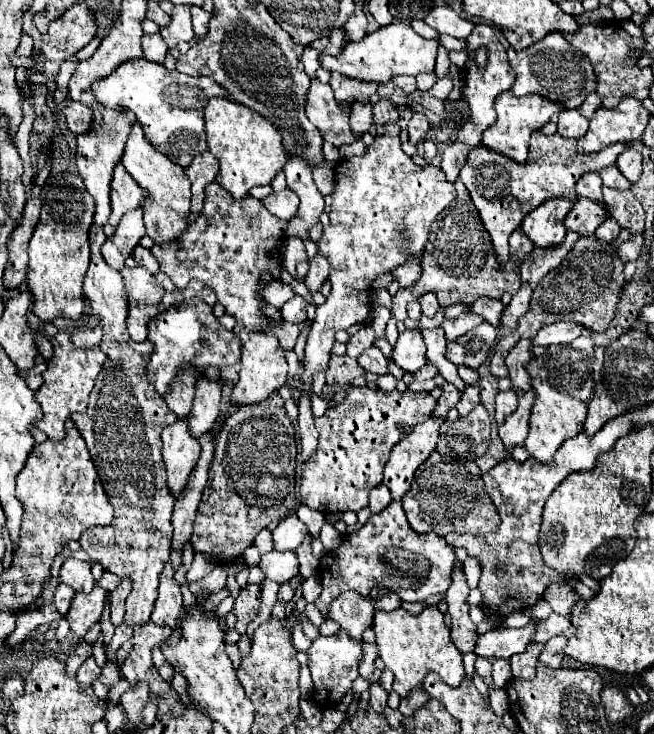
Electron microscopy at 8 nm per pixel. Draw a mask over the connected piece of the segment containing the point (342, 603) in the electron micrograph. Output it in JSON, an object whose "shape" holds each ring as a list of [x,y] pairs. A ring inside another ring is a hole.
{"shape":[[[345,591],[329,605],[329,619],[337,621],[353,639],[361,639],[363,631],[371,627],[375,615],[375,599]]]}

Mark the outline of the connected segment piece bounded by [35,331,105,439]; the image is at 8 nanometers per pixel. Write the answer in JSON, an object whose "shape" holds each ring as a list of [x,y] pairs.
{"shape":[[[59,331],[53,339],[53,357],[47,363],[47,369],[43,373],[45,383],[35,391],[35,399],[39,401],[41,409],[43,409],[43,419],[35,423],[37,429],[41,429],[43,433],[47,433],[49,439],[61,439],[65,433],[65,421],[67,417],[71,417],[71,413],[81,413],[87,407],[89,401],[89,393],[95,385],[97,375],[101,373],[105,355],[99,347],[91,347],[91,349],[79,349],[69,341],[69,333],[67,331]]]}

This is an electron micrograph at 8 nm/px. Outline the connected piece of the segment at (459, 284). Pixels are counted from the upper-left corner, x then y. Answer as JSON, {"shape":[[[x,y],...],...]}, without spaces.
{"shape":[[[461,179],[455,181],[455,187],[457,187],[455,201],[449,207],[445,207],[445,211],[441,211],[437,219],[431,223],[429,241],[425,245],[425,255],[421,259],[421,267],[423,267],[421,277],[409,289],[399,289],[399,293],[393,299],[391,313],[397,322],[403,322],[408,317],[406,307],[409,301],[415,301],[419,295],[428,292],[437,293],[441,305],[451,305],[457,301],[473,303],[481,295],[499,299],[503,293],[509,291],[513,295],[521,287],[519,267],[523,259],[535,249],[533,243],[529,243],[529,238],[520,227],[515,229],[509,243],[511,259],[505,265],[499,265],[489,233],[485,231],[477,215],[477,209],[473,207],[469,191],[465,189]]]}

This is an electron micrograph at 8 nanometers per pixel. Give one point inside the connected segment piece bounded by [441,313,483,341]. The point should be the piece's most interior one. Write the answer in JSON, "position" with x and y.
{"position":[464,323]}

